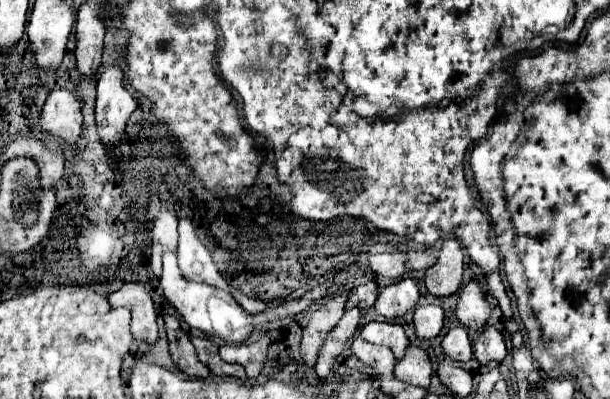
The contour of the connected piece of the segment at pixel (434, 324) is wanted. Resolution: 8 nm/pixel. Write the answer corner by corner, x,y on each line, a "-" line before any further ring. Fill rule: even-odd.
424,305
414,311
414,329
418,339
434,339
444,327
444,311
440,305

